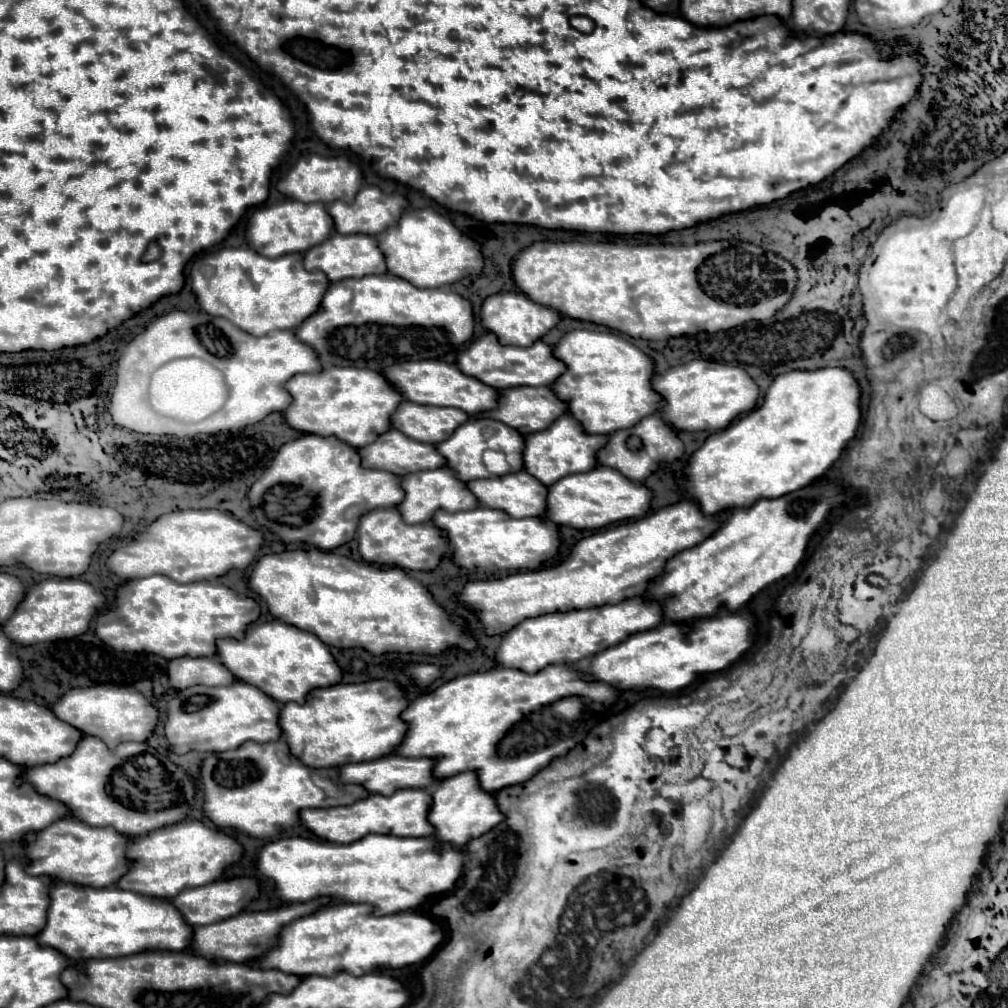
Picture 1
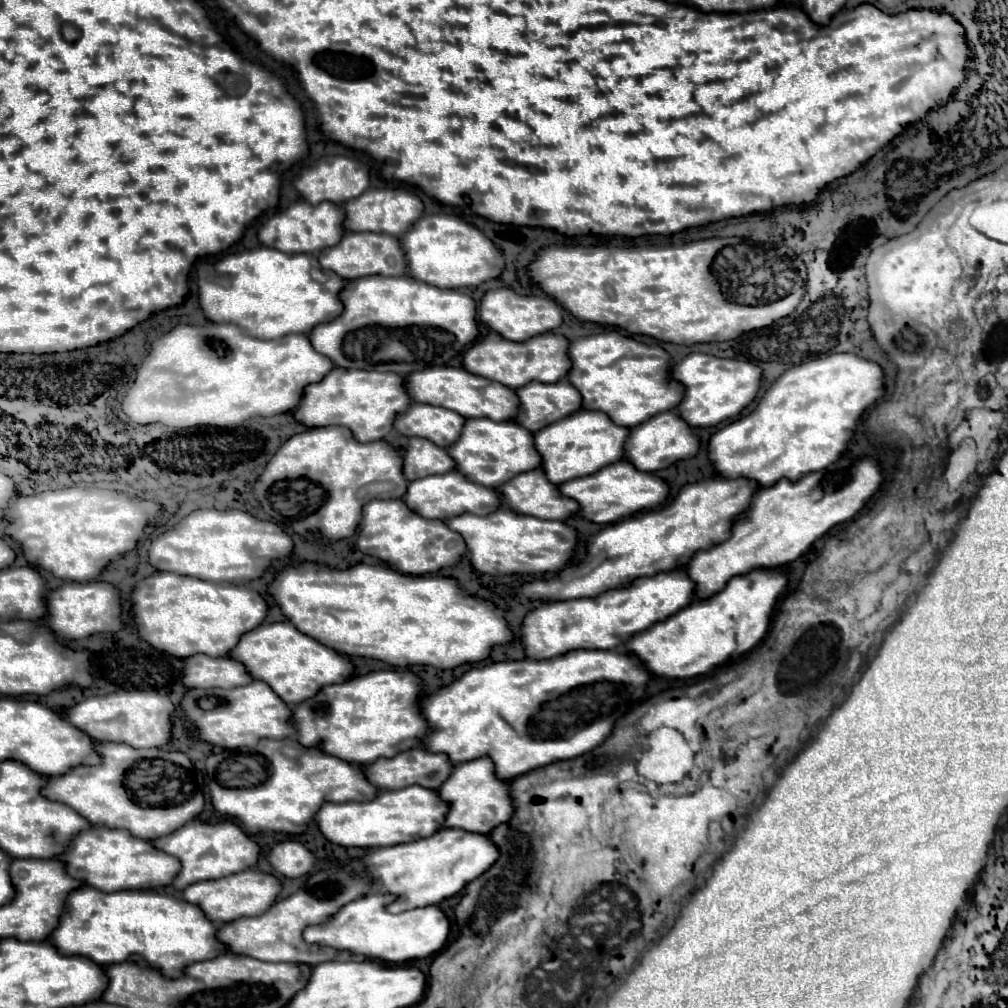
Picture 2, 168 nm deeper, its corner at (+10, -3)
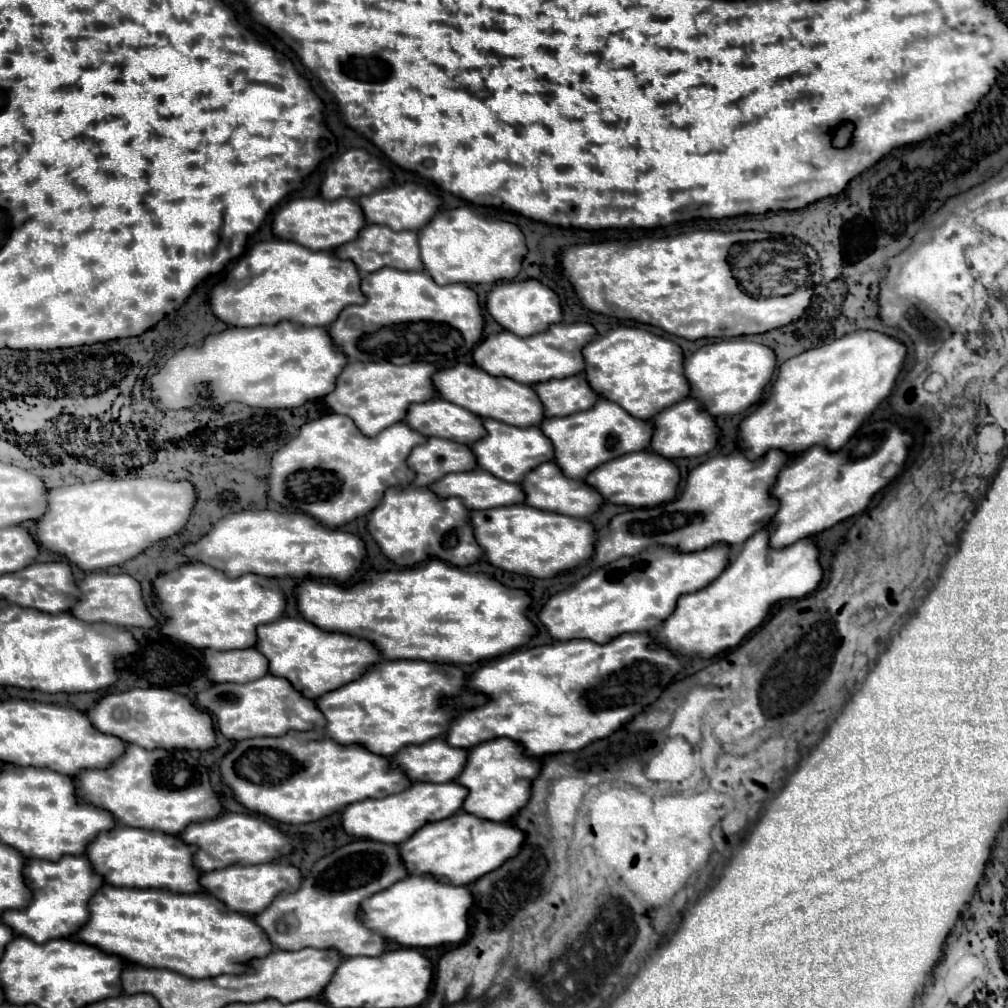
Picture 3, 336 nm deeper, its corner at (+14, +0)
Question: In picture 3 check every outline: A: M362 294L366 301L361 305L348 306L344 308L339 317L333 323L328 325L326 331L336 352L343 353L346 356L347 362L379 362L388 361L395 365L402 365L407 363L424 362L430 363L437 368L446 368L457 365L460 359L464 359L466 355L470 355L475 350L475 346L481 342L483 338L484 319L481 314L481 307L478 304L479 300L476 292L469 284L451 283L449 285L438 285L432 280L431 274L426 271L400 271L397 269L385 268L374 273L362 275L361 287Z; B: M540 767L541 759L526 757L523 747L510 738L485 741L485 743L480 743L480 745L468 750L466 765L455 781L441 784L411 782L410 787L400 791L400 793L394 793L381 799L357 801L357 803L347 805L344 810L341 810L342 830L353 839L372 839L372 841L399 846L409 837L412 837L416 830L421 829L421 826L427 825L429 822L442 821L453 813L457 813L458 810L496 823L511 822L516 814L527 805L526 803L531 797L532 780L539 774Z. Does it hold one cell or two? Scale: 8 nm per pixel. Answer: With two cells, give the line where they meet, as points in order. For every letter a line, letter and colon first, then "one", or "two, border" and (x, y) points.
A: one
B: two, border (455, 782), (463, 785), (468, 790), (467, 795), (463, 799), (461, 809)

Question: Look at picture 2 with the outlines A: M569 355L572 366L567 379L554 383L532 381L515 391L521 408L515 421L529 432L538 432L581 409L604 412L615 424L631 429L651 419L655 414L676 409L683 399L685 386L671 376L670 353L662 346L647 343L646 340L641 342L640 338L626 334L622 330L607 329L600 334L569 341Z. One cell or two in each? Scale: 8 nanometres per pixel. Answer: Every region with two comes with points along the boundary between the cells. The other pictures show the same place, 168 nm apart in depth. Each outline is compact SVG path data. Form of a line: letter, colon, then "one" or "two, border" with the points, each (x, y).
A: two, border (567, 378), (579, 392), (583, 408)

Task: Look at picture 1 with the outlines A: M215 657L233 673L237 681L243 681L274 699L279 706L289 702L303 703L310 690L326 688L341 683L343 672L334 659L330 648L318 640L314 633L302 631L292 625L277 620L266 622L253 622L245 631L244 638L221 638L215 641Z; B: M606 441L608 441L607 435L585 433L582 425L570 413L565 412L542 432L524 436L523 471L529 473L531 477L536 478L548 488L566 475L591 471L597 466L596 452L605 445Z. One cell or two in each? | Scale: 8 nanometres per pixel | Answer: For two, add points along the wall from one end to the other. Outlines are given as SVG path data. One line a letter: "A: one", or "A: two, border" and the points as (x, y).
A: one
B: one

